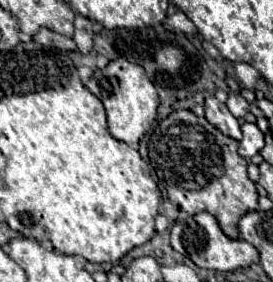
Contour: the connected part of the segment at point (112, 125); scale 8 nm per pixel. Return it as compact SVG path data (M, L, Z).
M115 59L105 69L95 71L95 75L87 83L87 89L93 95L97 95L105 105L109 133L131 147L139 147L141 137L149 131L151 123L157 117L157 105L159 105L157 89L149 81L145 69L141 65L129 63L127 59Z

